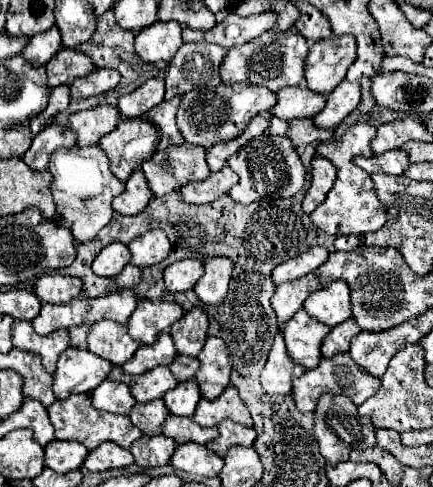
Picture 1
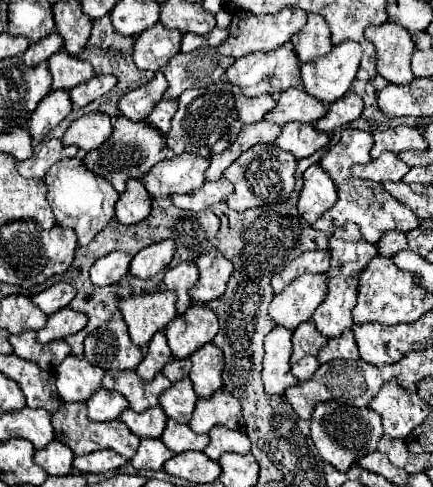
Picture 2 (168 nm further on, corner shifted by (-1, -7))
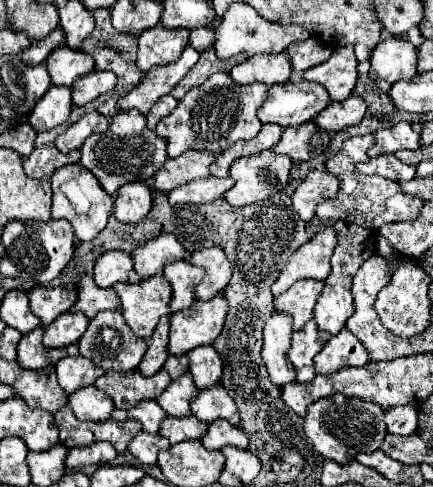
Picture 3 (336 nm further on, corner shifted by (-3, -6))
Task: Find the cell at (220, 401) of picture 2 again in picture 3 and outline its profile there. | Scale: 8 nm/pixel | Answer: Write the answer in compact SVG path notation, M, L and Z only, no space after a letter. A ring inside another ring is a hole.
M214 384L210 388L198 390L198 394L190 400L190 410L196 418L208 424L218 418L224 418L236 426L240 424L238 408L222 384Z

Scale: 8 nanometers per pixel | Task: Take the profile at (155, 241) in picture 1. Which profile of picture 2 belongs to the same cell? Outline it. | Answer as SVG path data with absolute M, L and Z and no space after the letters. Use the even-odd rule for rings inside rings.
M170 239L144 247L142 251L138 251L138 255L132 257L130 273L140 279L150 279L158 271L168 267L172 255L174 255L174 243L170 243Z

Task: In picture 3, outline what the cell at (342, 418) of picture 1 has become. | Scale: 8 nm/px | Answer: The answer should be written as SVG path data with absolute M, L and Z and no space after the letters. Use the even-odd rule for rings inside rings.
M332 394L308 406L308 414L304 418L304 434L312 440L314 450L320 452L326 460L344 464L348 458L354 458L358 452L374 452L380 448L386 436L384 414L386 408L374 402L344 394Z

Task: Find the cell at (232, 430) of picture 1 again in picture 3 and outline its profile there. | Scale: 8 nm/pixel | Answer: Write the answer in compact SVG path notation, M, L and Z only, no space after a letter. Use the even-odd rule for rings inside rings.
M214 420L208 426L202 438L202 444L208 450L220 450L226 444L236 446L236 448L248 448L248 436L238 426L230 424L228 420Z

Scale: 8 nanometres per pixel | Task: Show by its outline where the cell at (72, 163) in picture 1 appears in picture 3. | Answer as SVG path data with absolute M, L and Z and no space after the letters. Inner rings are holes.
M72 164L72 166L62 166L60 170L56 170L56 174L52 176L52 218L54 220L68 220L74 228L74 236L78 240L92 240L96 238L104 228L106 228L106 220L112 212L114 206L114 198L108 196L100 182L96 182L94 174L90 170L86 170L80 164ZM62 200L66 200L66 206L62 204Z

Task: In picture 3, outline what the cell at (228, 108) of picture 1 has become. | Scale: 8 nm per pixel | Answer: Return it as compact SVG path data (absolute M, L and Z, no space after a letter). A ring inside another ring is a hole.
M218 72L212 78L208 78L202 86L192 88L170 112L170 116L166 116L156 126L156 134L168 144L168 158L176 158L190 148L220 154L224 148L236 144L238 140L254 138L262 128L256 110L264 102L266 92L268 86L260 82L240 86L226 72Z

